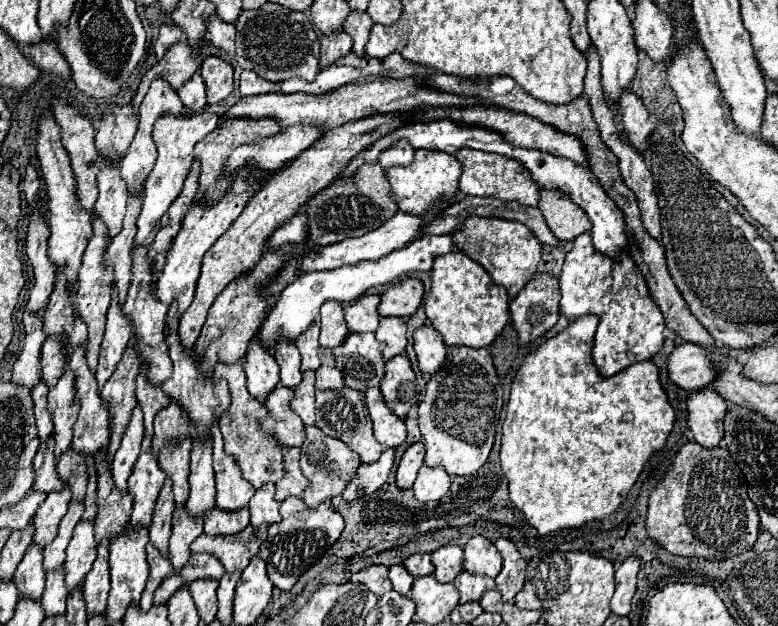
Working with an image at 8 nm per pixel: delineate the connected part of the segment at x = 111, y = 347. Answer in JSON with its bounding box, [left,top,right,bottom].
[95,290,131,388]

